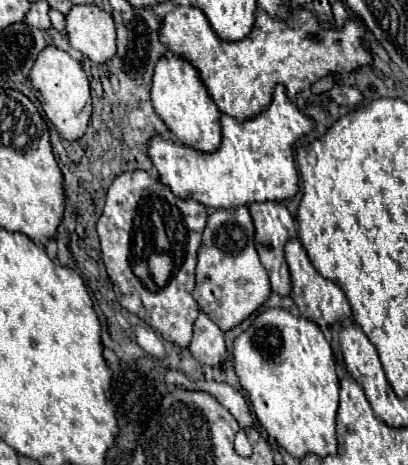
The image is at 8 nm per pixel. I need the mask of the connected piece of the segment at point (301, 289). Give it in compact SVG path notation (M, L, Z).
M290 240L286 244L286 260L288 260L288 266L290 266L290 276L292 276L292 300L296 302L300 314L304 318L308 318L310 322L316 322L318 326L330 326L342 318L350 318L352 316L352 310L350 310L350 304L344 296L344 292L330 280L322 278L316 268L312 266L312 262L308 260L308 254L306 250L302 248L302 244L296 240Z

